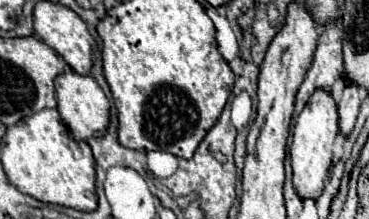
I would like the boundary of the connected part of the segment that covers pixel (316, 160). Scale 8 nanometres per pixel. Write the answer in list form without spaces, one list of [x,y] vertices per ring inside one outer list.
[[[316,90],[306,108],[300,112],[292,132],[290,160],[292,160],[292,184],[302,200],[318,200],[324,190],[324,178],[332,166],[332,146],[338,136],[338,112],[332,96],[324,90]]]

